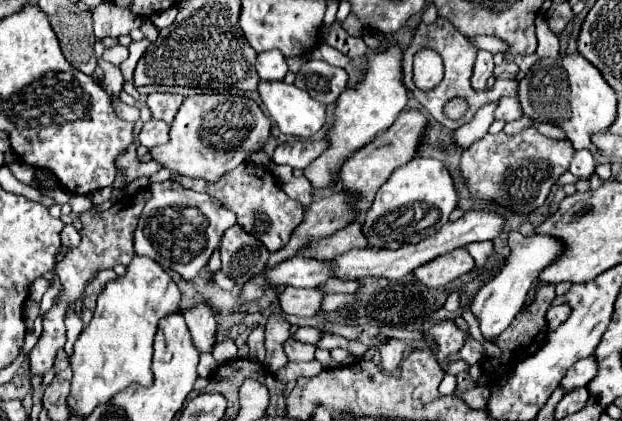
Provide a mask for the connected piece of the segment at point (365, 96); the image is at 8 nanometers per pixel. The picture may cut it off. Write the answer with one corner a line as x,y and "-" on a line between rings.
391,46
385,52
375,52
369,56
369,66
363,72
363,78
357,82
355,88
347,88
343,96
337,100
337,122
335,128
329,132
331,148
315,160
315,164
309,164
305,168
305,178
311,180
315,188
325,188
335,176
335,166
347,158
353,150
363,148
371,138
385,132
399,116
399,112
407,104
407,90
401,82
401,50
397,46

